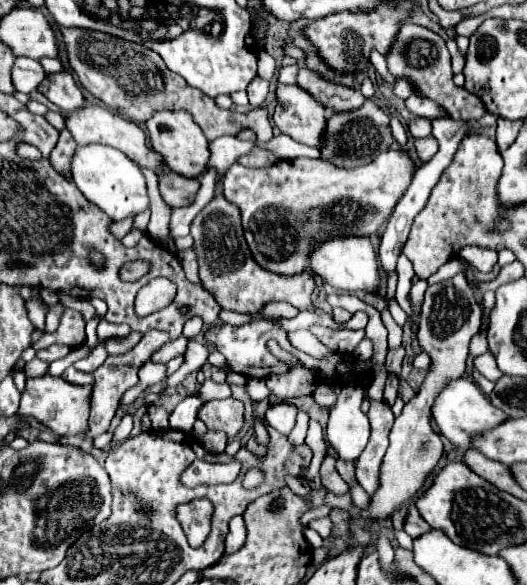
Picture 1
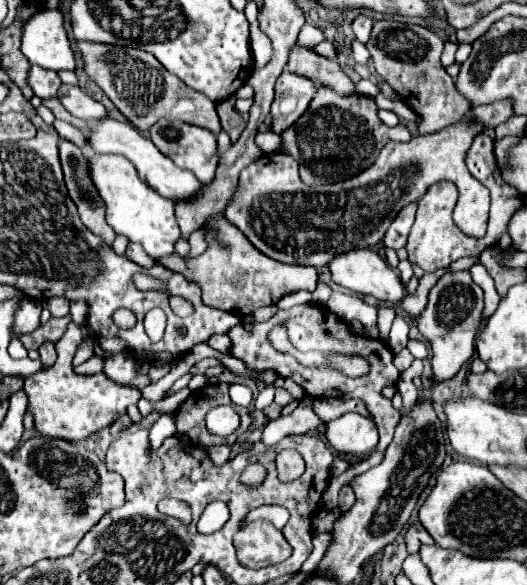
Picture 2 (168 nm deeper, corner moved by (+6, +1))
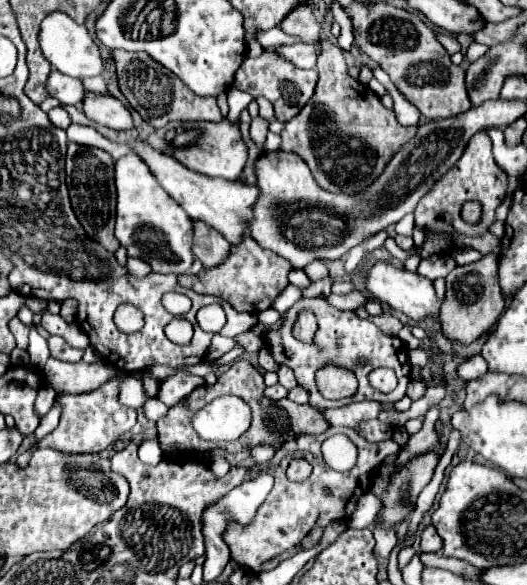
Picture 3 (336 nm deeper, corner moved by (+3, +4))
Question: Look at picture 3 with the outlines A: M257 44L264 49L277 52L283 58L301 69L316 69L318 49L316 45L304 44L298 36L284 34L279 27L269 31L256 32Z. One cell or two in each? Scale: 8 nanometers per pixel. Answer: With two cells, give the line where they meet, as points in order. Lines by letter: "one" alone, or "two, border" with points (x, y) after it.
A: two, border (301, 43), (281, 44), (269, 48)

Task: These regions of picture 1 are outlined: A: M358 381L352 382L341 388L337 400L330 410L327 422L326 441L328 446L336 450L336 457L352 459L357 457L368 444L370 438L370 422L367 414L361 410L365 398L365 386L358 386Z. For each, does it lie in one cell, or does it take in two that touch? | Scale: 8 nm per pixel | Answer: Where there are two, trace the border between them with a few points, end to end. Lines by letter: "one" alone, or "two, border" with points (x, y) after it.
A: one

